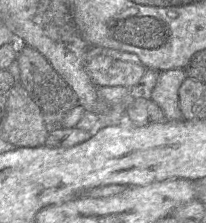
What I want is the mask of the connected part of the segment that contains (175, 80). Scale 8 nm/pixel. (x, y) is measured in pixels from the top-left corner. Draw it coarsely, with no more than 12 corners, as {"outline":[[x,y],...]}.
{"outline":[[183,68],[159,73],[150,100],[165,119],[185,120],[179,106]]}

